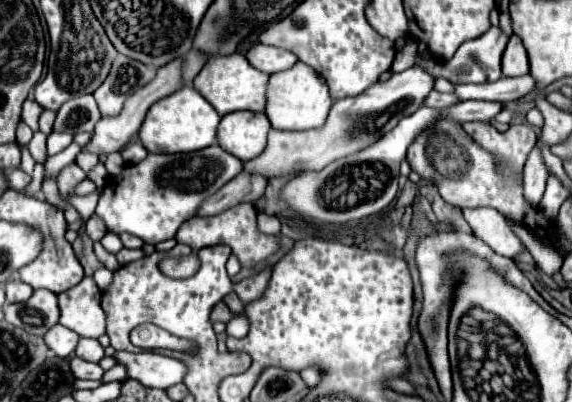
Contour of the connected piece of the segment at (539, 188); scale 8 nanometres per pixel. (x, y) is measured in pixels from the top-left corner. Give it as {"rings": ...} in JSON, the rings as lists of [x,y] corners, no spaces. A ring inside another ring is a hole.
{"rings":[[[535,145],[535,149],[529,153],[527,165],[523,169],[523,177],[525,177],[525,197],[533,205],[539,205],[545,191],[545,181],[549,177],[547,167],[543,167],[543,159],[539,157],[539,145]]]}

